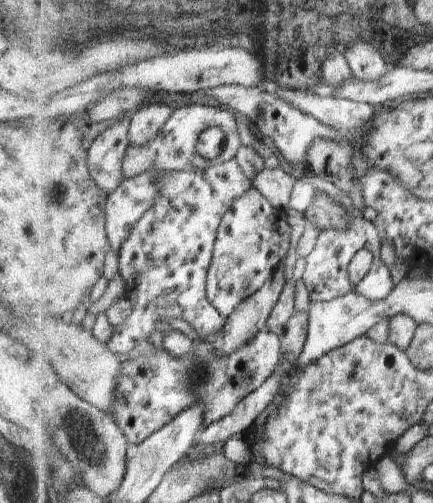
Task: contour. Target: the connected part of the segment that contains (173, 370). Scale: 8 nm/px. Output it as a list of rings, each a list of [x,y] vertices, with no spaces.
[[[268,329],[260,331],[245,347],[235,350],[233,353],[219,355],[217,352],[213,339],[206,340],[198,337],[193,341],[193,349],[181,357],[174,356],[166,349],[155,349],[139,355],[138,358],[126,360],[125,369],[121,370],[121,384],[117,388],[117,405],[114,405],[113,415],[126,433],[130,444],[139,445],[148,440],[185,410],[200,402],[205,405],[204,422],[206,426],[228,417],[238,408],[241,401],[244,401],[255,390],[260,389],[277,372],[277,366],[283,357],[280,336]]]

